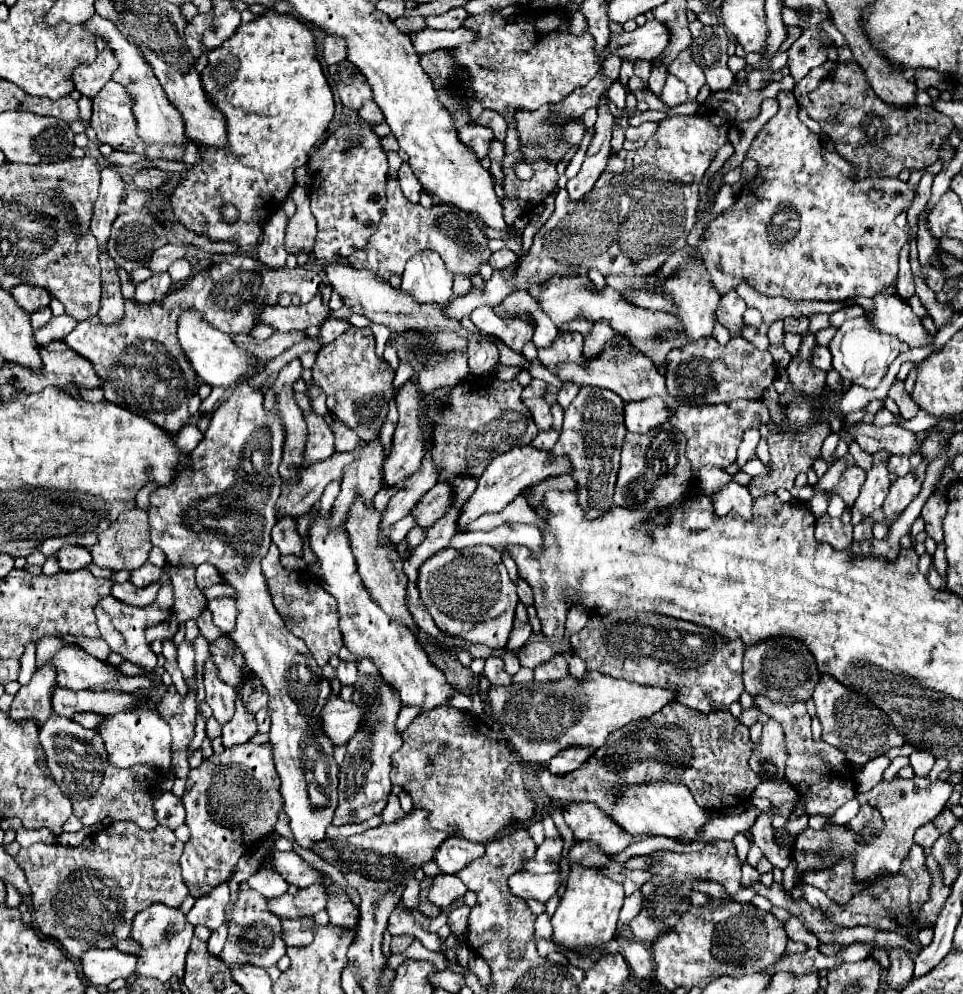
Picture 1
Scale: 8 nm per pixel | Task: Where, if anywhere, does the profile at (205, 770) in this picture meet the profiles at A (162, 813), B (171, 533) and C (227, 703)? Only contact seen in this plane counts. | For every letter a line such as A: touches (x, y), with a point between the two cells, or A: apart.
A: touches (184, 809)
B: touches (277, 774)
C: apart

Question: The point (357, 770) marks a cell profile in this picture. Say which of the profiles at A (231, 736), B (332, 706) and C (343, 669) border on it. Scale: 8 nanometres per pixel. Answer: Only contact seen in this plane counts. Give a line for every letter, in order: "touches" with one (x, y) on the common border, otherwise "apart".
A: apart
B: touches (360, 720)
C: touches (356, 673)

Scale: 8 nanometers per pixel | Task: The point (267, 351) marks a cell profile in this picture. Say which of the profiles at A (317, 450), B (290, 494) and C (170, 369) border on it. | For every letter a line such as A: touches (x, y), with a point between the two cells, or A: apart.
A: apart
B: apart
C: touches (240, 333)

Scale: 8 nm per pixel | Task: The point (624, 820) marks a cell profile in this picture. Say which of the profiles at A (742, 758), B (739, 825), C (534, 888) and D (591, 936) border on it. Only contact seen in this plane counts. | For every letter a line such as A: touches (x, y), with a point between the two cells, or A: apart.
A: touches (681, 784)
B: touches (705, 825)
C: apart
D: apart

